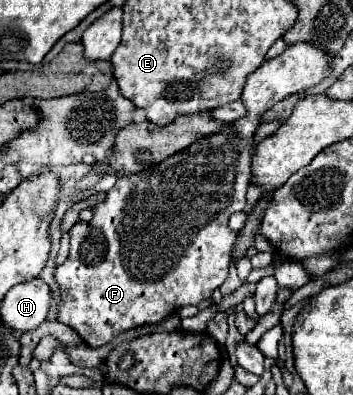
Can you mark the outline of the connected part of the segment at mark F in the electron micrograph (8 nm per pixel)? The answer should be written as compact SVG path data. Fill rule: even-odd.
M311 43L289 45L285 53L265 61L255 73L251 73L251 77L247 77L247 85L241 93L241 101L247 109L245 117L231 121L229 127L191 143L191 147L167 157L151 169L119 177L105 199L91 207L93 219L77 221L69 231L69 257L55 269L55 279L61 291L57 319L69 325L89 347L101 347L123 331L159 323L161 319L173 315L179 307L197 305L199 301L209 299L213 289L227 279L231 249L237 239L237 233L227 227L227 221L233 213L245 209L253 137L263 113L277 101L321 83L329 73L329 67L331 57L321 49L315 49Z

